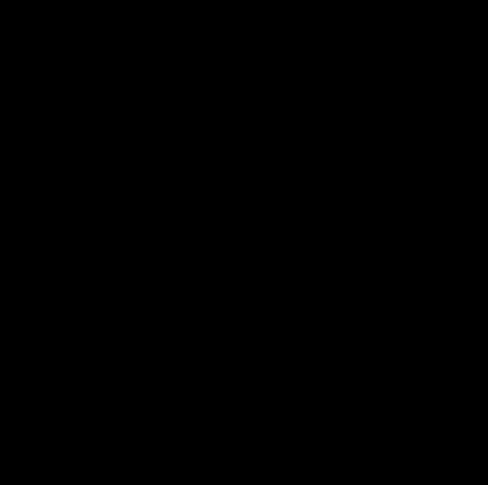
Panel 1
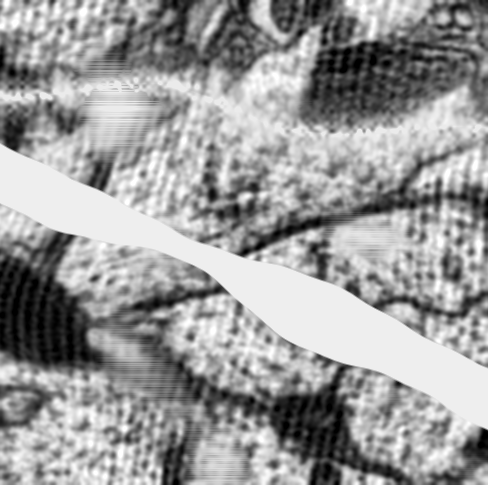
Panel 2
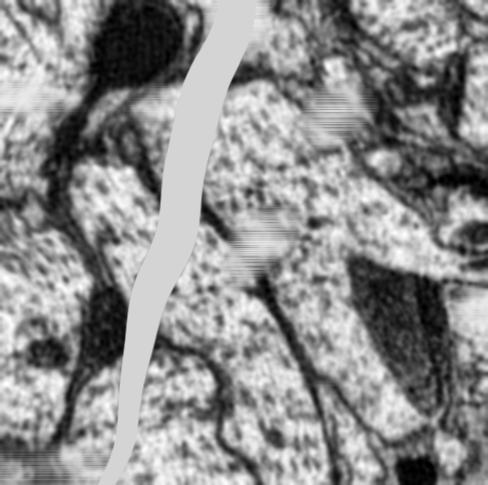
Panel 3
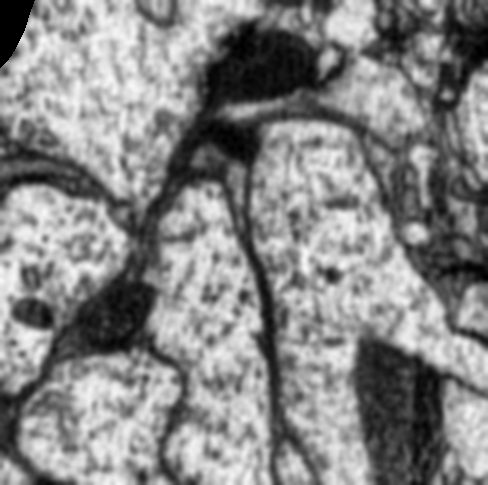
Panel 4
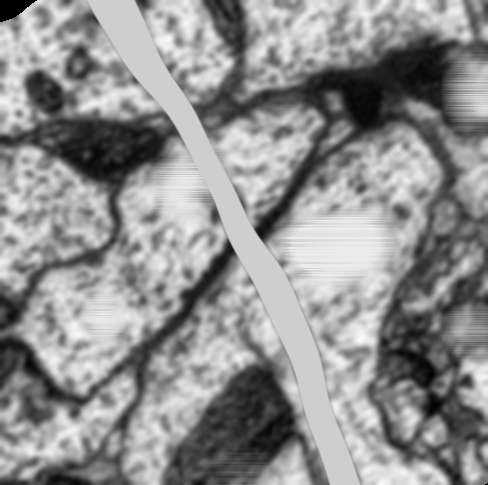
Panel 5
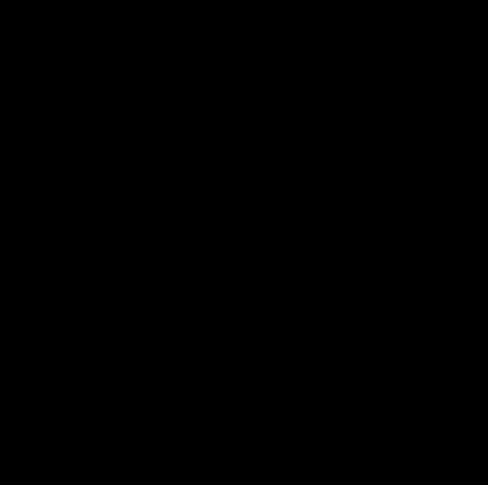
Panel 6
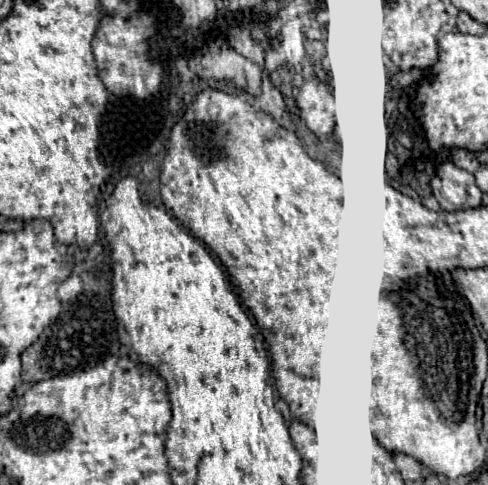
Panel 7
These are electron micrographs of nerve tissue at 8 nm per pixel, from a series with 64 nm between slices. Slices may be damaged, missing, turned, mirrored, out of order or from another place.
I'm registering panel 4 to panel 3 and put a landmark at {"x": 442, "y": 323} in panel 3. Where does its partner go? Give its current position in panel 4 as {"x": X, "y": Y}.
{"x": 434, "y": 422}

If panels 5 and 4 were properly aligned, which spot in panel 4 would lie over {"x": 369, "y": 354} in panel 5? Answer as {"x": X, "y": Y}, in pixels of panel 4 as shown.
{"x": 425, "y": 293}

